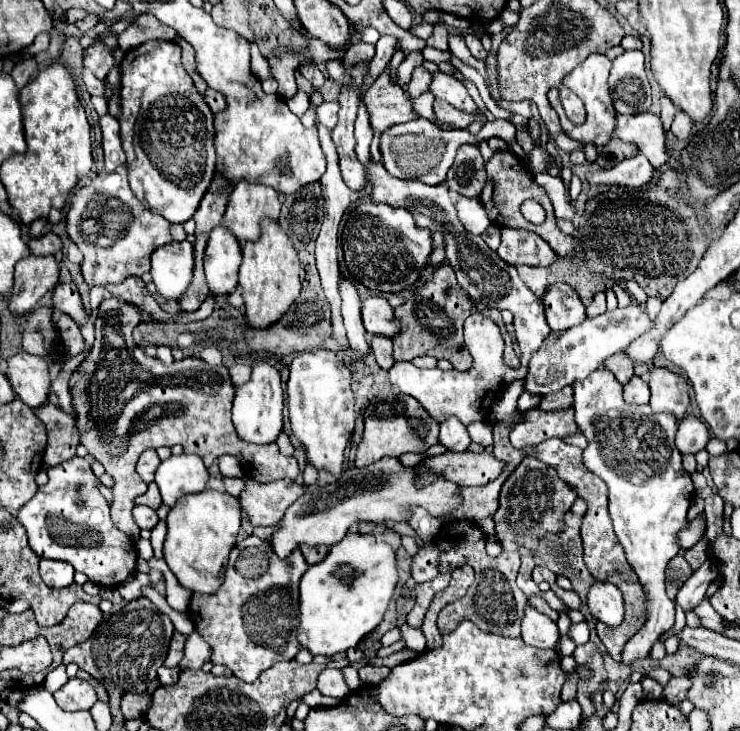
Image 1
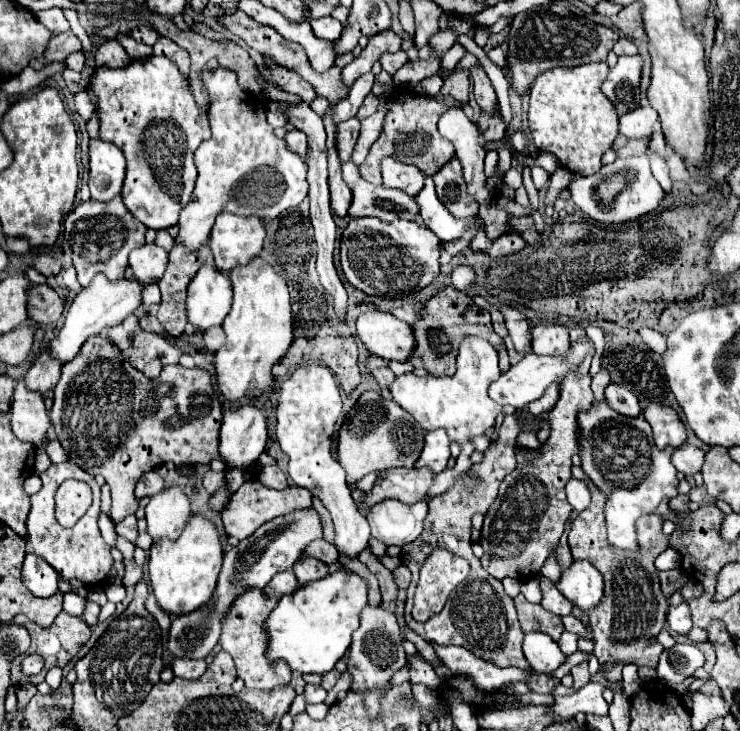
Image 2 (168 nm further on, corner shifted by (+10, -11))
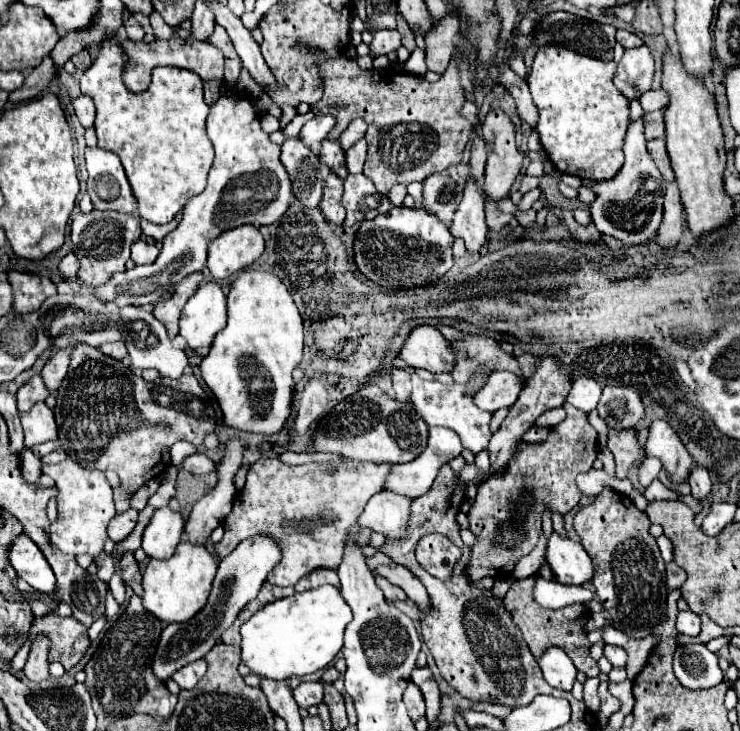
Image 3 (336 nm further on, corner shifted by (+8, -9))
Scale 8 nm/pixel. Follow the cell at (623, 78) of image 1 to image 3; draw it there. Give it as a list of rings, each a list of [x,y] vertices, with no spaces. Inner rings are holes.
[[[648,46],[626,50],[622,60],[618,62],[618,72],[614,84],[628,98],[640,98],[644,92],[652,88],[654,76],[654,58]]]

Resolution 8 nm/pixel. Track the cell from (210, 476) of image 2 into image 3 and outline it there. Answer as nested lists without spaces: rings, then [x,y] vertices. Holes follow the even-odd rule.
[[[196,452],[186,456],[184,462],[178,466],[178,470],[188,470],[190,474],[208,474],[214,470],[214,462],[206,454]]]

